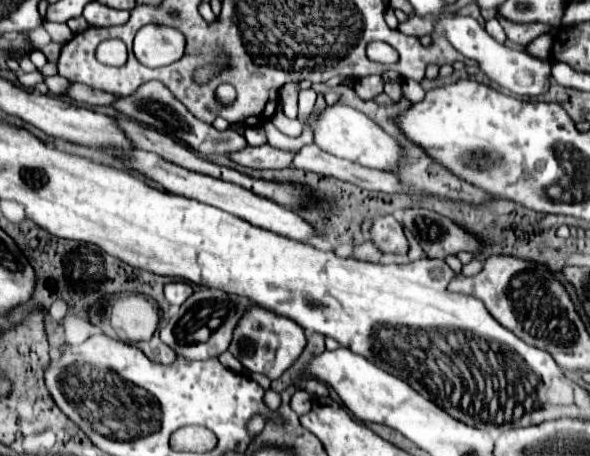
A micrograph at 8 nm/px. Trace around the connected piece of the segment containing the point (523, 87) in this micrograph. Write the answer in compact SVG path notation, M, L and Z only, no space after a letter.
M440 16L440 20L434 26L434 32L440 32L442 36L452 42L452 46L462 52L468 58L478 60L480 70L484 70L490 80L498 82L502 88L510 90L518 96L540 96L548 90L548 78L550 78L550 62L532 58L524 50L512 50L500 42L496 42L474 18L470 16Z

